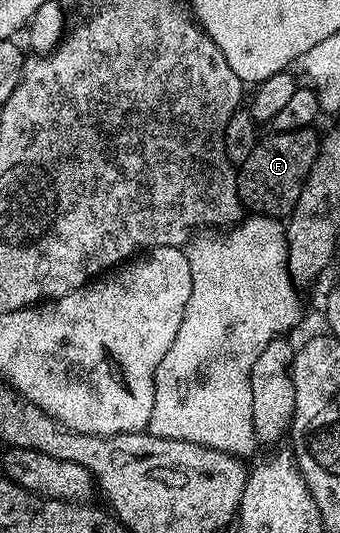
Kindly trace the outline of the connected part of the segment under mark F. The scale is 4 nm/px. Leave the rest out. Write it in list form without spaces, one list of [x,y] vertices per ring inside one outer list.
[[[313,128],[292,131],[270,131],[255,143],[248,159],[237,166],[238,197],[251,214],[263,217],[289,218],[300,198],[301,188],[308,179],[319,153],[319,134]]]

